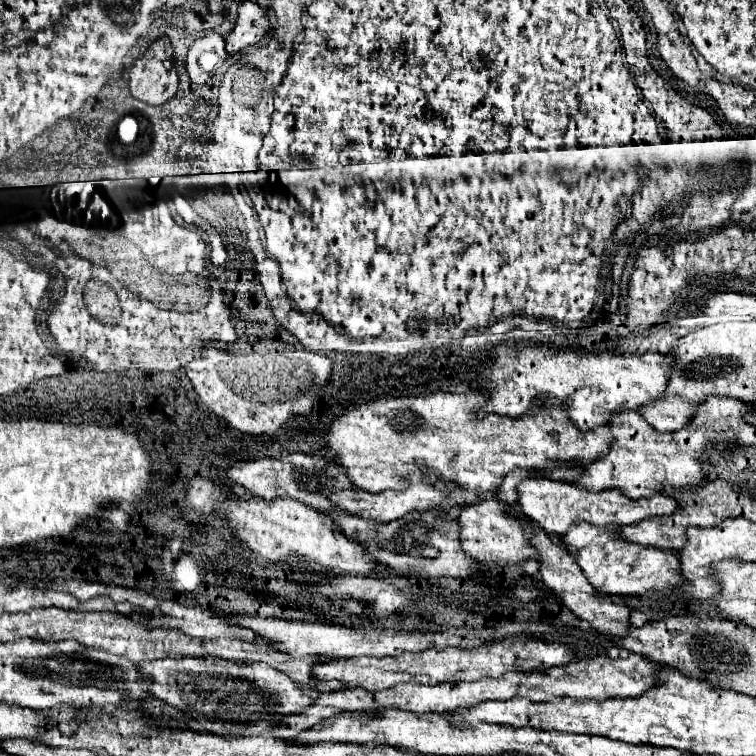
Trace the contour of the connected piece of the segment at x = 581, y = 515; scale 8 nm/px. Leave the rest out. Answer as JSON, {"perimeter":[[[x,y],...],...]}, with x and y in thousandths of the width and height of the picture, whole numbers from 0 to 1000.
{"perimeter":[[[690,634],[685,639],[685,668],[690,679],[704,687],[712,697],[717,697],[725,708],[746,708],[749,700],[757,692],[775,689],[783,694],[799,694],[799,697],[825,697],[847,692],[865,681],[886,681],[892,673],[897,673],[897,665],[889,657],[878,655],[862,655],[849,660],[831,660],[817,647],[802,647],[794,652],[780,652],[775,647],[765,647],[757,639],[749,636],[728,636],[728,634]]]}

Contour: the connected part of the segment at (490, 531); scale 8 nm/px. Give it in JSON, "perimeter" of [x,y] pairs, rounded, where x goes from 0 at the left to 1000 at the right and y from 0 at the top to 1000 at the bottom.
{"perimeter":[[[656,657],[632,663],[627,668],[619,668],[606,684],[606,694],[608,694],[608,718],[611,726],[616,729],[616,734],[622,734],[630,742],[640,742],[640,745],[661,745],[661,747],[683,747],[690,745],[698,737],[709,737],[709,726],[701,721],[701,716],[693,710],[696,694],[698,689],[675,689],[675,684],[669,684],[669,679],[664,679],[664,673],[669,673],[669,665],[659,663]]]}

